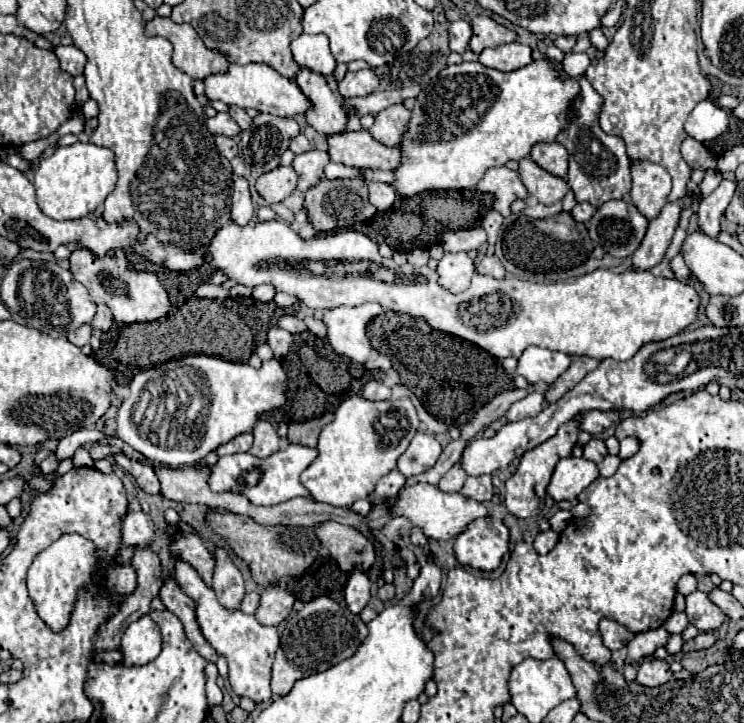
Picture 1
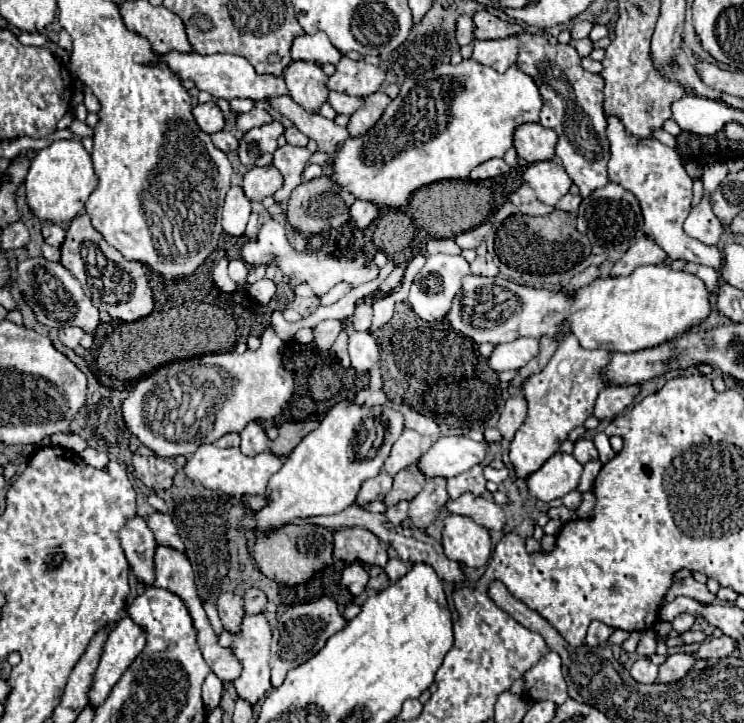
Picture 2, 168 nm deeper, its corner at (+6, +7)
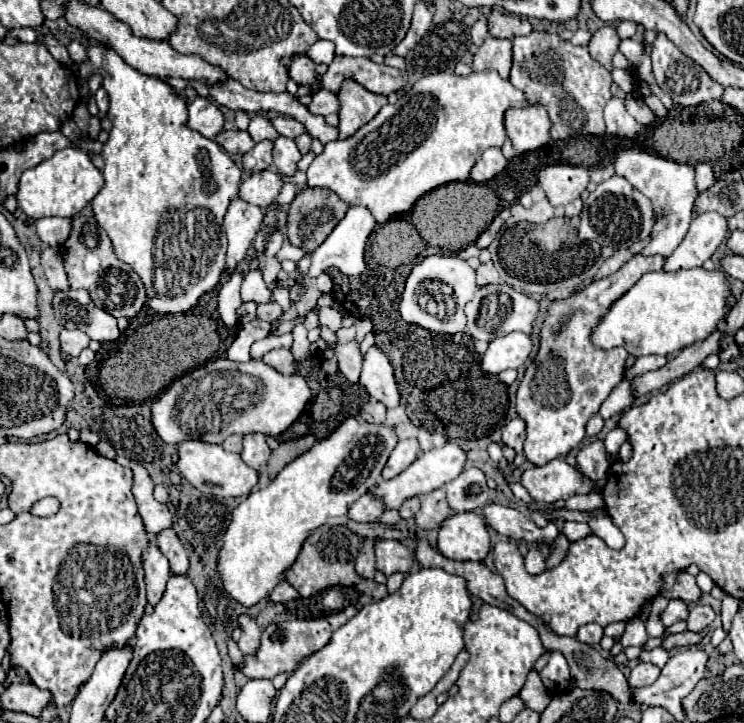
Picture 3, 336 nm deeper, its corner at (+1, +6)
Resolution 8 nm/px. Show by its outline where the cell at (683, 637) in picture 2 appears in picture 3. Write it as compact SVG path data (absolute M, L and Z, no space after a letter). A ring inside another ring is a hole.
M681 632L681 634L671 634L671 636L665 636L663 640L663 648L665 650L671 650L671 648L683 648L683 646L695 646L703 640L701 634L697 632Z

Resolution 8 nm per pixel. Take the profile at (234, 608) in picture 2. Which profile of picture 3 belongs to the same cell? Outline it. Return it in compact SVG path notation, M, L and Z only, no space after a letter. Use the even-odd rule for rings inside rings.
M241 614L237 616L237 624L241 628L241 638L239 638L239 648L243 654L253 654L259 646L259 638L261 638L261 628L257 626L255 618Z

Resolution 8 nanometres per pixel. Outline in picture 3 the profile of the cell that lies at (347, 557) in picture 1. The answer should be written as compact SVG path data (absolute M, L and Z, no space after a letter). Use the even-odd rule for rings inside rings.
M377 540L375 558L377 558L377 570L381 570L387 576L393 572L407 574L411 568L409 550L403 542L397 540Z

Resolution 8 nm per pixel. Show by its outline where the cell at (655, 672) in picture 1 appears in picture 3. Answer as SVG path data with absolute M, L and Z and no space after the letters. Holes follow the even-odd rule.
M641 662L641 664L637 664L637 666L631 670L629 684L631 684L633 688L649 686L649 684L653 684L653 682L659 678L659 674L661 674L661 670L659 670L655 664Z

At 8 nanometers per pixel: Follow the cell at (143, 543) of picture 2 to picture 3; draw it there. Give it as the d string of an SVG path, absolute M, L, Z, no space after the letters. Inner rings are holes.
M149 542L149 546L143 550L141 556L143 562L143 570L145 570L145 588L147 588L147 600L149 604L157 604L159 598L163 596L163 588L165 582L171 576L169 570L169 562L167 558L159 552L159 548L155 546L155 542Z

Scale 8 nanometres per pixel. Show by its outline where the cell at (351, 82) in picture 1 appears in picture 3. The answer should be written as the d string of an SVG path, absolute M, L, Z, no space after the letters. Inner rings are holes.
M335 56L335 60L329 64L327 72L321 78L323 88L337 94L345 80L355 80L369 92L385 94L385 96L401 90L407 82L403 72L397 68L391 68L385 64L375 64L369 58Z

